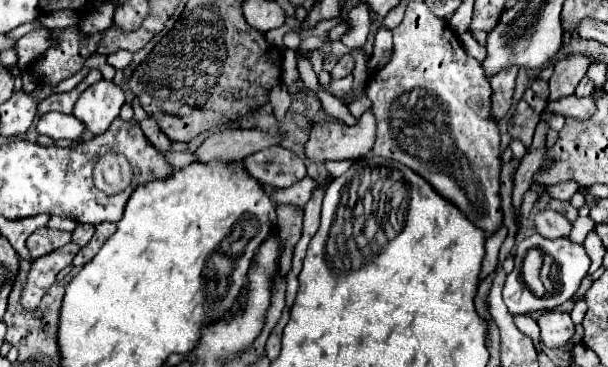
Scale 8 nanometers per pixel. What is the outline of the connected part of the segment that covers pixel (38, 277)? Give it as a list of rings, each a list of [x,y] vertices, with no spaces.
[[[67,243],[31,263],[31,269],[27,273],[27,283],[21,289],[21,299],[19,303],[27,309],[33,311],[39,307],[43,295],[49,291],[49,287],[55,283],[55,277],[61,269],[71,265],[73,257],[77,255],[79,247],[75,243]]]

